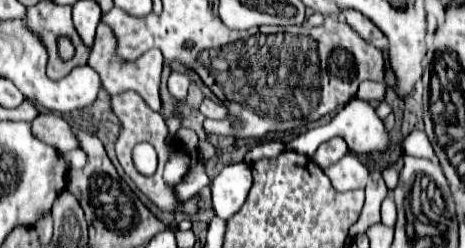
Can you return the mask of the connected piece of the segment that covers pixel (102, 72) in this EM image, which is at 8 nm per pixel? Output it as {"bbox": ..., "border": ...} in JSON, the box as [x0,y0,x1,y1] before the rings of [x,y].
{"bbox":[88,23,164,113],"border":[[[100,23],[98,25],[98,31],[96,31],[96,41],[94,41],[94,47],[92,47],[88,65],[98,71],[100,79],[102,79],[102,87],[110,95],[120,95],[120,93],[126,93],[126,91],[136,91],[148,103],[148,107],[152,111],[160,113],[160,109],[162,109],[160,77],[162,77],[164,67],[164,58],[161,51],[159,49],[153,49],[142,55],[138,61],[124,63],[124,61],[116,59],[114,49],[116,49],[116,37],[114,37],[114,33],[110,31],[110,27],[106,27],[104,23]]]}

